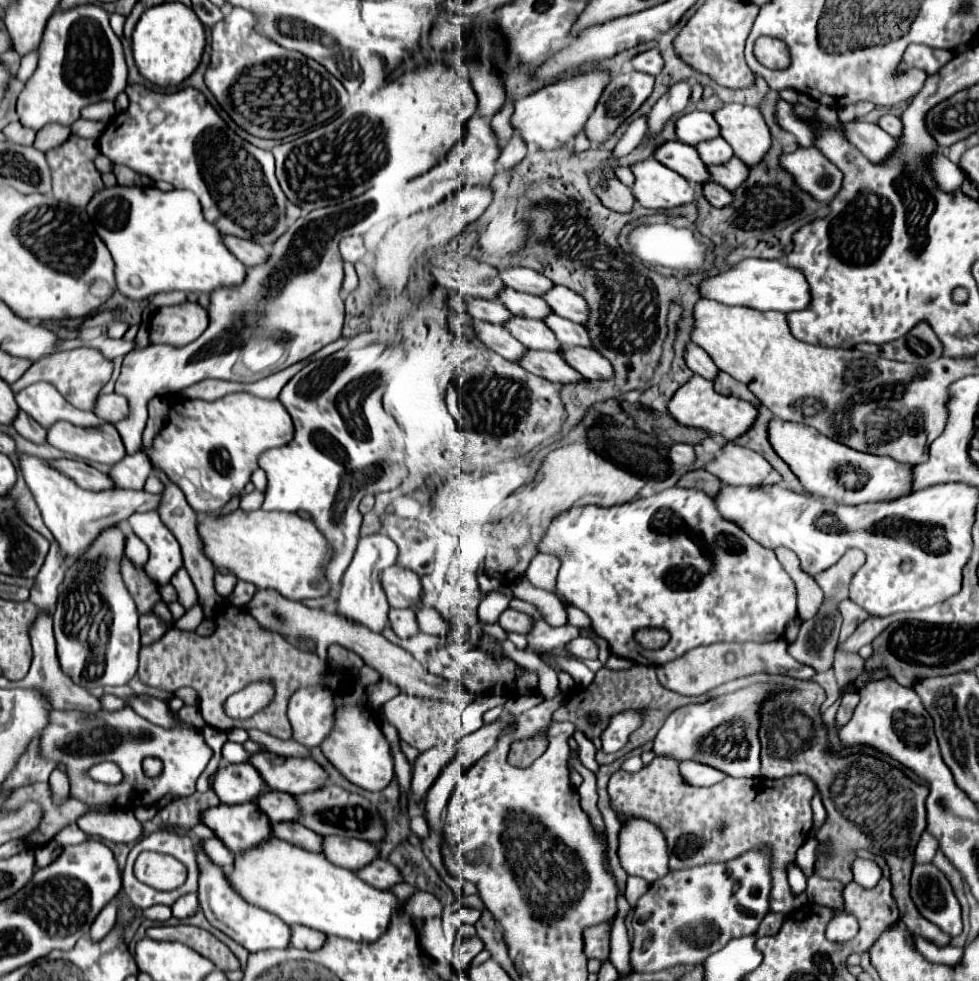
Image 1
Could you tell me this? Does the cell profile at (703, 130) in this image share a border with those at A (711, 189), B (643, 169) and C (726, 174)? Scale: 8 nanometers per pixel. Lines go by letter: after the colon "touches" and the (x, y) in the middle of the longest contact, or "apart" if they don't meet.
A: apart
B: apart
C: apart

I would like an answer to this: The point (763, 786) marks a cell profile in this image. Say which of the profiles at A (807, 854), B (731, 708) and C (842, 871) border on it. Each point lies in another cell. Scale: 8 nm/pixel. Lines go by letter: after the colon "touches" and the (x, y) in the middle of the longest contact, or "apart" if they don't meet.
A: touches (801, 845)
B: touches (743, 777)
C: touches (792, 775)

